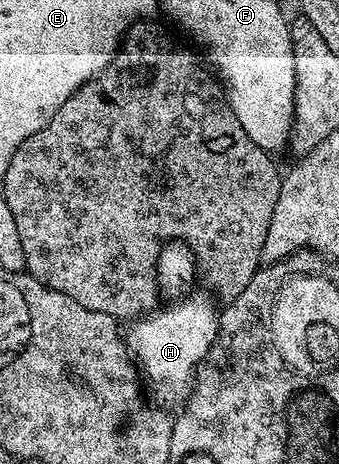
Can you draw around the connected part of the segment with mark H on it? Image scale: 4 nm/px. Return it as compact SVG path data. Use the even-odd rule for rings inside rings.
M185 297L182 301L177 301L174 305L158 308L140 319L134 320L133 325L127 329L127 344L136 364L140 370L149 375L150 379L171 392L177 393L188 390L195 376L195 368L204 360L208 349L213 345L214 338L217 337L217 322L219 320L218 310L212 309L201 297Z

